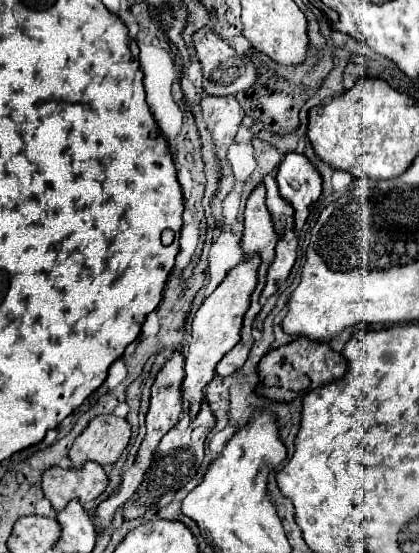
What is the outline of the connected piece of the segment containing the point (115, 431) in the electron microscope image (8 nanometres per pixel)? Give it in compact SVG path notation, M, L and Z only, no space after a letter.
M97 415L89 421L83 433L69 449L71 467L81 467L85 461L99 465L111 465L119 459L131 437L131 425L127 419L115 415Z

